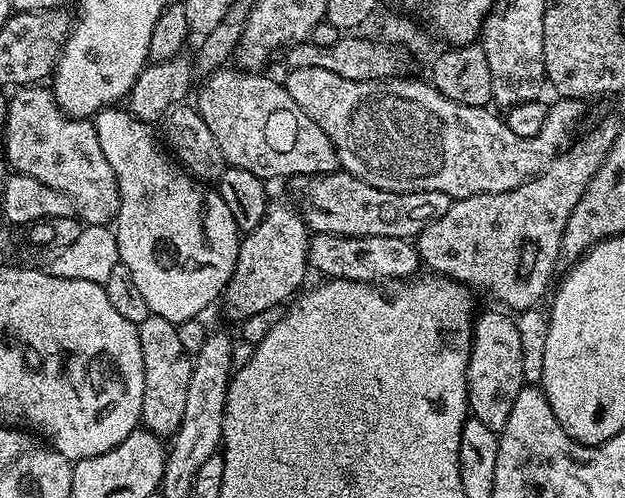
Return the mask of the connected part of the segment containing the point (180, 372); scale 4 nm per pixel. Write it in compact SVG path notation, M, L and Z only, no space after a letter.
M150 314L140 324L137 324L140 337L140 353L144 361L144 401L142 402L141 426L159 437L173 437L180 429L180 421L184 421L184 404L188 398L188 381L192 381L194 361L180 345L178 328L172 321L164 321L164 317Z

